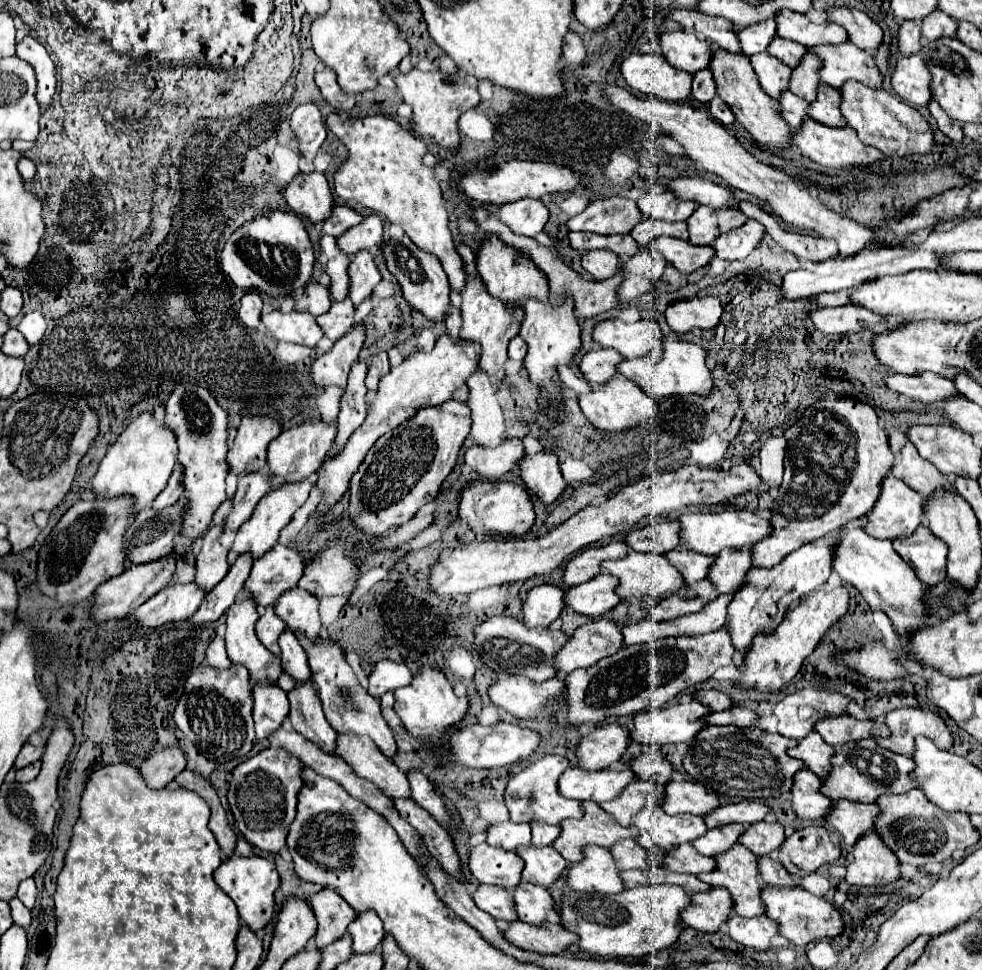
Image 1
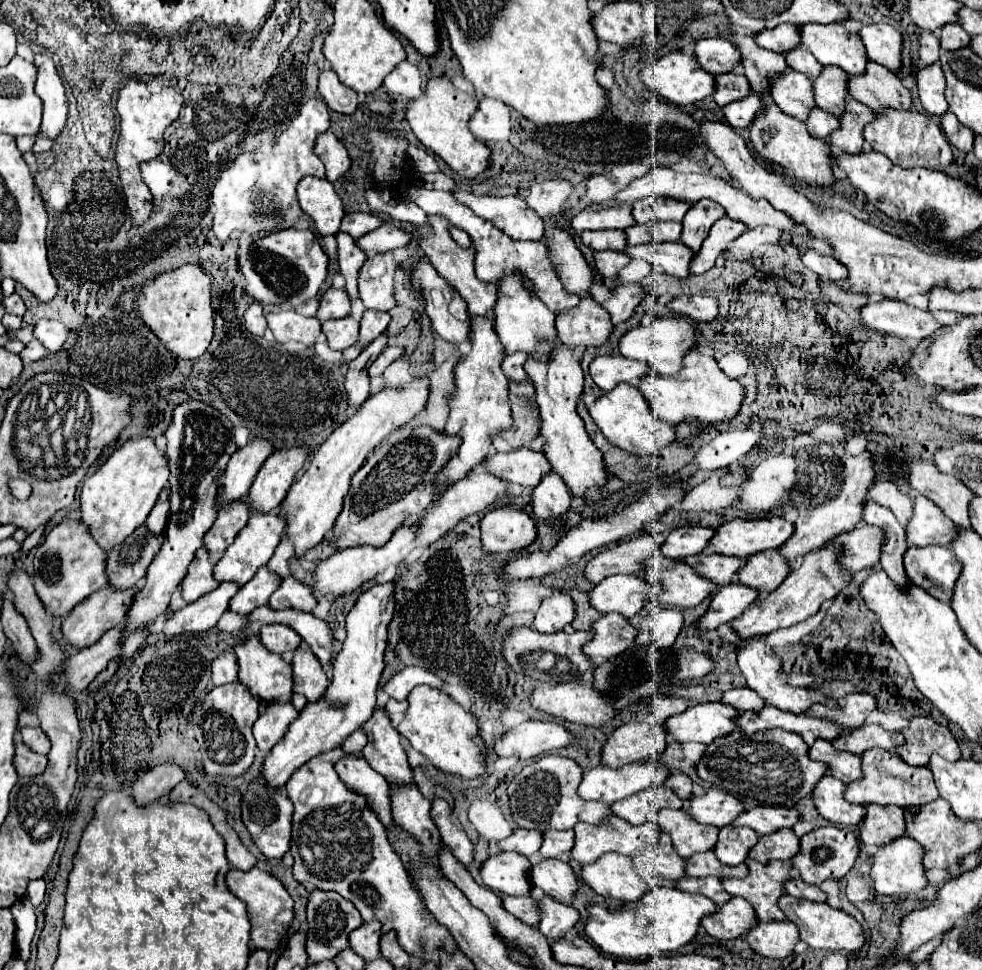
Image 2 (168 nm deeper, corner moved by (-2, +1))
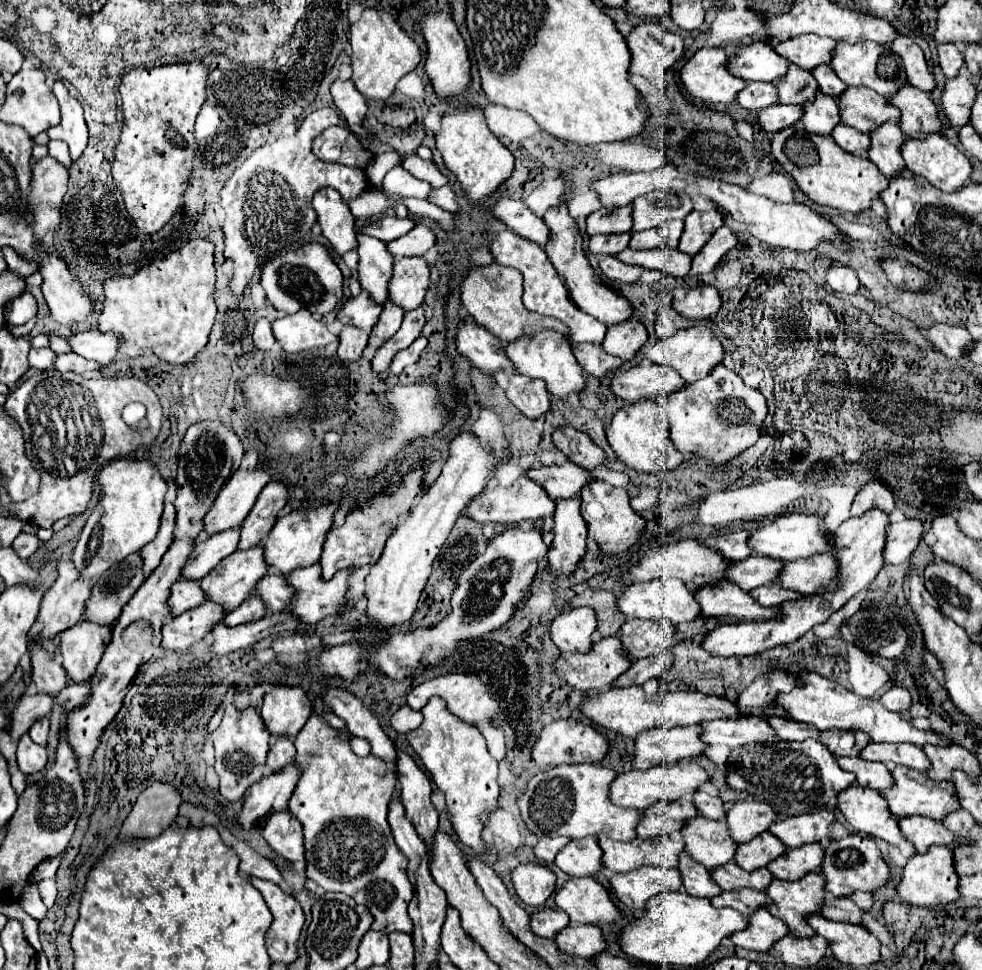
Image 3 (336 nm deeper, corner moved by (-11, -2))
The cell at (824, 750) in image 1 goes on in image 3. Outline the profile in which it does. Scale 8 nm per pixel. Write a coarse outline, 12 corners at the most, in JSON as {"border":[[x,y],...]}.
{"border":[[837,757],[857,785],[881,791],[893,785],[885,763]]}

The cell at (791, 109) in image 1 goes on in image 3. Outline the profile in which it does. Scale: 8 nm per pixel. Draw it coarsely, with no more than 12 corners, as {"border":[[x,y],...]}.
{"border":[[847,125],[831,133],[835,143],[865,157],[869,135]]}

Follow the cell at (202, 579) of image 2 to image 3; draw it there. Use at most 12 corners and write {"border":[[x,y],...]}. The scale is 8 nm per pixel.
{"border":[[179,579],[169,597],[171,617],[207,599],[195,579]]}

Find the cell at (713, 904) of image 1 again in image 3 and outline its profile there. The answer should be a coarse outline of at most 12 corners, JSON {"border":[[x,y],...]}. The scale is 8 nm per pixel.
{"border":[[757,909],[731,943],[751,951],[767,951],[785,937],[783,921]]}

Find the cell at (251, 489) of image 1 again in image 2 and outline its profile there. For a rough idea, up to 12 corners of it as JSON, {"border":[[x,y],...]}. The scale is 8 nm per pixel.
{"border":[[244,500],[222,506],[204,536],[204,548],[220,556],[246,526]]}

